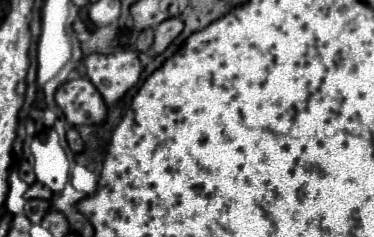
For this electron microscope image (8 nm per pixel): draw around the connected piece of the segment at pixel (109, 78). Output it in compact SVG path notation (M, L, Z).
M134 50L114 54L90 54L84 58L86 76L106 104L118 102L140 80L140 60Z

